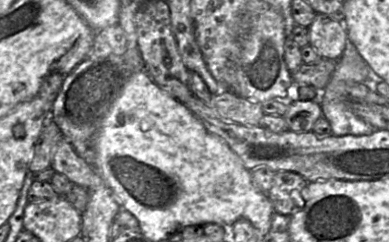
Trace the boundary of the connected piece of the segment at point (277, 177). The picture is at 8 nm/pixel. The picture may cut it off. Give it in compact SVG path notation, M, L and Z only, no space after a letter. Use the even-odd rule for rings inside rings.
M290 171L275 172L272 185L267 193L274 211L291 216L305 206L302 190L308 182L298 173Z

